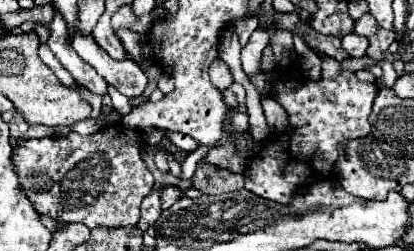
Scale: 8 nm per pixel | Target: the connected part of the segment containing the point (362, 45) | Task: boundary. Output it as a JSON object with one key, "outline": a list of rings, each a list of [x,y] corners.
{"outline":[[[351,33],[351,35],[345,35],[341,39],[341,45],[343,45],[345,51],[351,53],[351,57],[363,57],[367,53],[367,49],[369,49],[369,39],[363,37],[363,35]]]}

